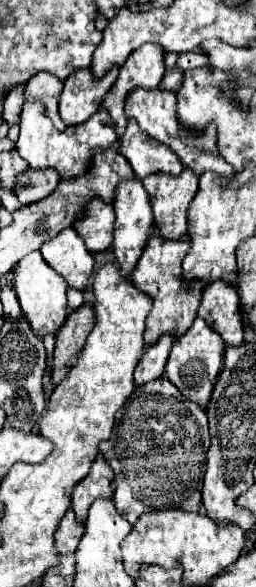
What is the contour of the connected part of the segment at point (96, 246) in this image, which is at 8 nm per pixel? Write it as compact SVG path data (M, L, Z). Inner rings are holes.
M93 200L85 214L75 222L77 234L83 238L89 252L105 252L111 248L113 242L113 222L115 212L111 204L105 204L101 200Z

